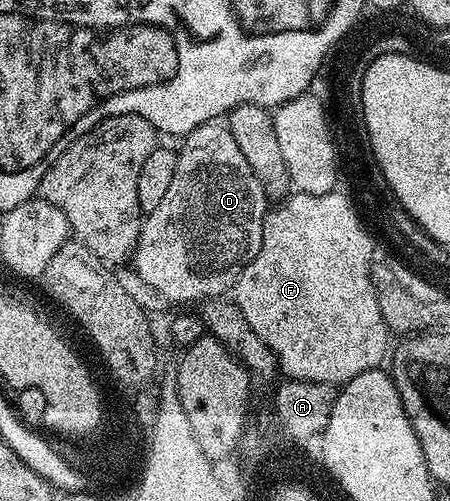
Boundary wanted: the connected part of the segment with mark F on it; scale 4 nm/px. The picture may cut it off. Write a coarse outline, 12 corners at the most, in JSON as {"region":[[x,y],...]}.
{"region":[[283,198],[232,301],[285,377],[379,369],[359,207]]}

